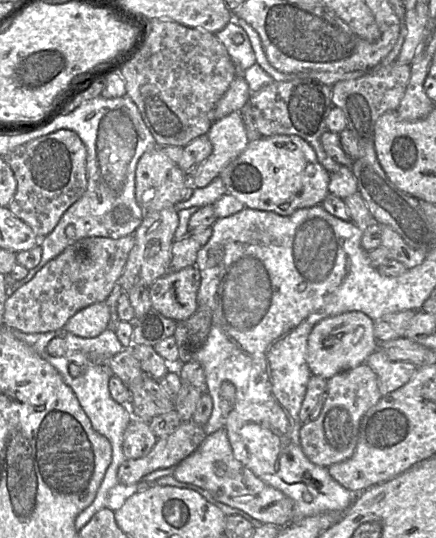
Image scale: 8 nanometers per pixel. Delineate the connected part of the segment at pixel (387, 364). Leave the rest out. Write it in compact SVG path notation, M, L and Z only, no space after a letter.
M380 349L370 354L365 363L377 375L378 387L382 396L405 385L417 370L413 363L391 360Z

